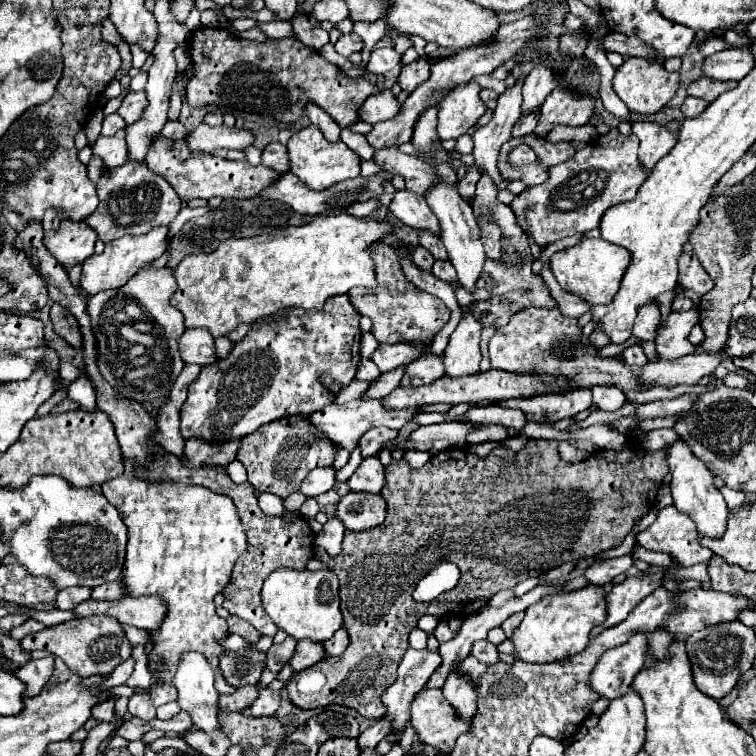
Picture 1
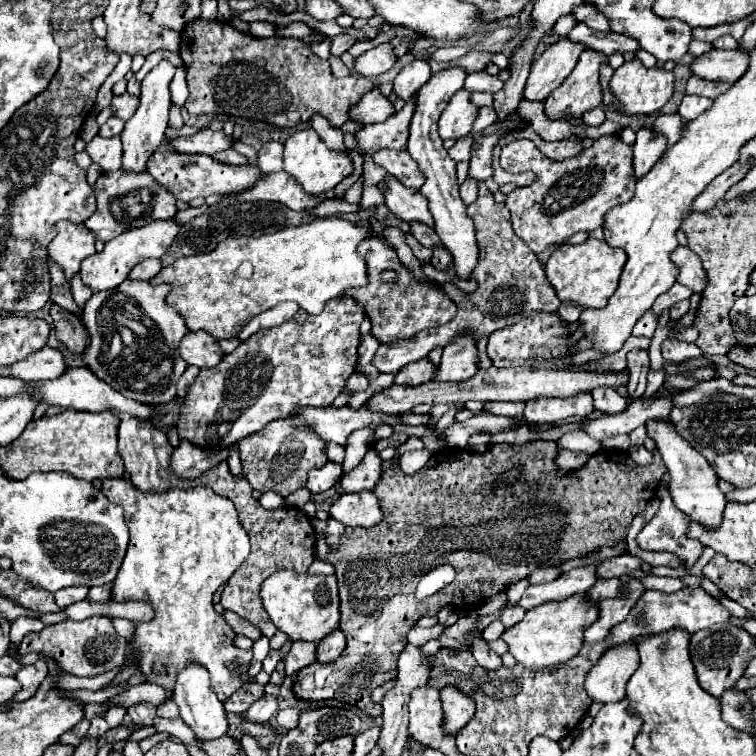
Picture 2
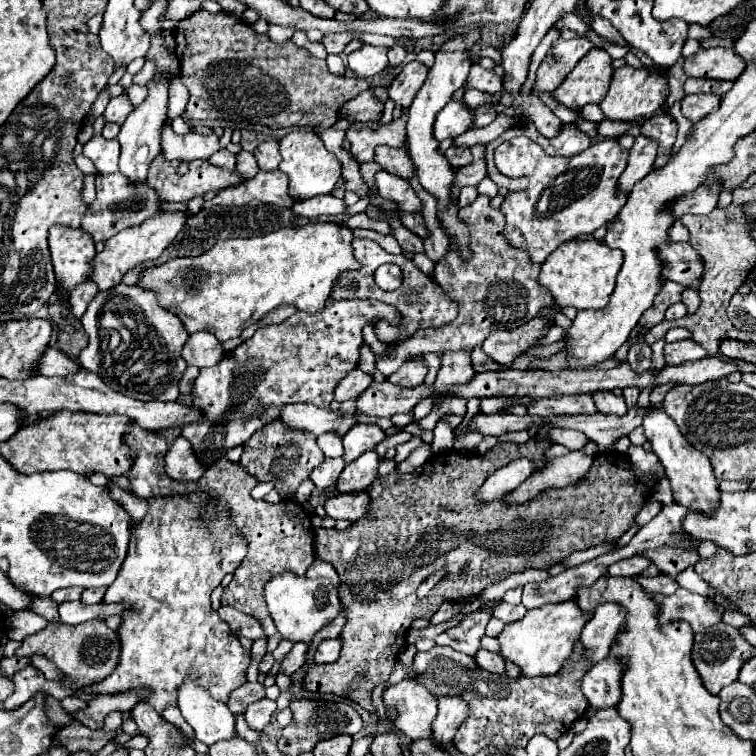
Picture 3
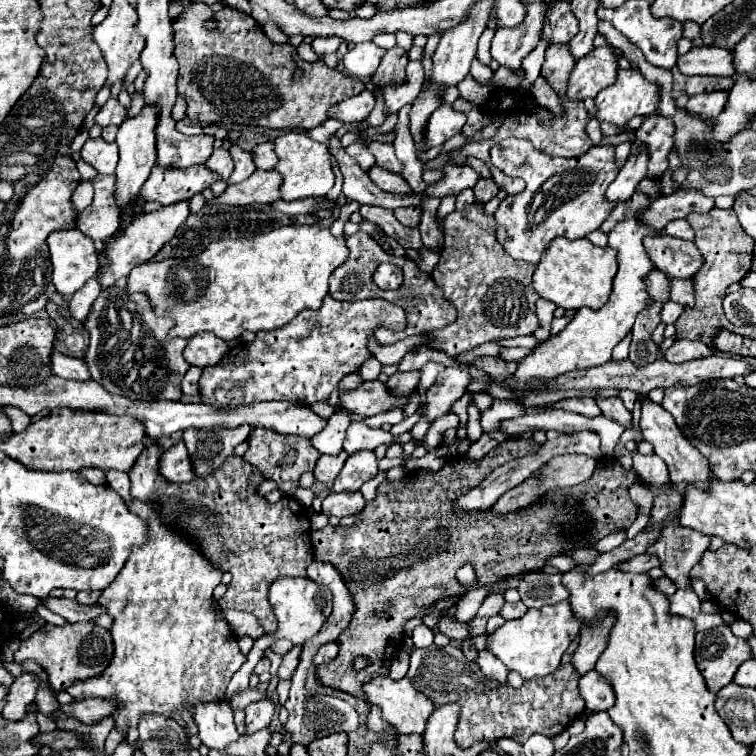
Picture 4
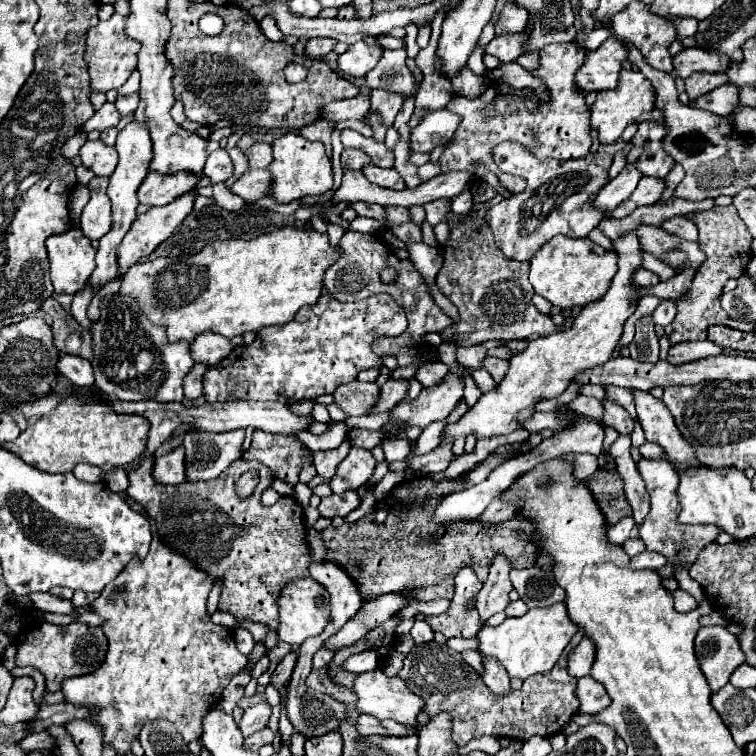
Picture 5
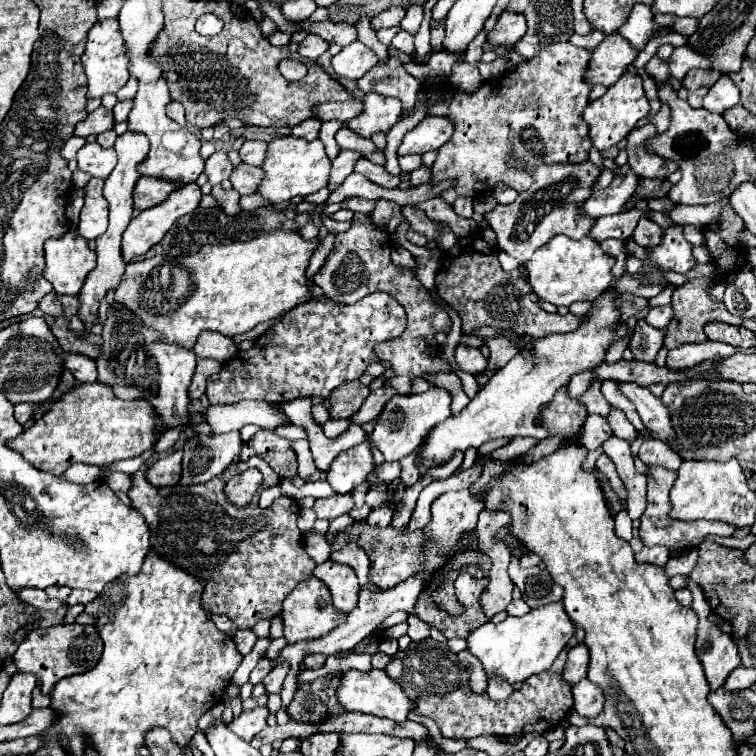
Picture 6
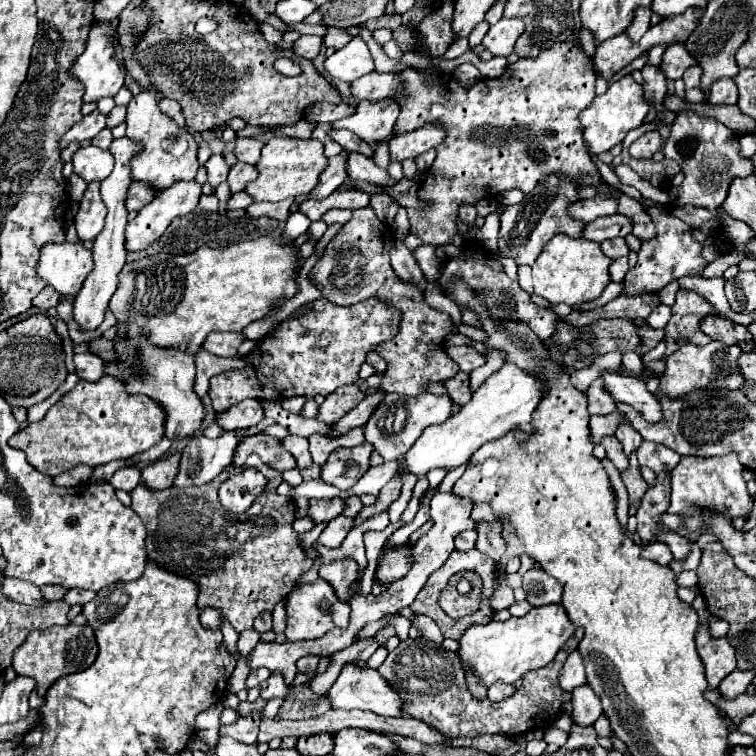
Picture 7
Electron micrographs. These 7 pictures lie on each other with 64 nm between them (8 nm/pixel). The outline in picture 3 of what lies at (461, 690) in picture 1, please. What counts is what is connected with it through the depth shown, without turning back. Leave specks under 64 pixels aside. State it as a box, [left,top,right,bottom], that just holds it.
[432,696,468,752]

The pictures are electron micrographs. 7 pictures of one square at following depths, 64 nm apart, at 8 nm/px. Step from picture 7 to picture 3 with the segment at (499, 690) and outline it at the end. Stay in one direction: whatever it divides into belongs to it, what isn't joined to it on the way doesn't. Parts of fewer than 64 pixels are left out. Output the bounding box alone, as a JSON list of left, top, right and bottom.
[474,648,506,674]

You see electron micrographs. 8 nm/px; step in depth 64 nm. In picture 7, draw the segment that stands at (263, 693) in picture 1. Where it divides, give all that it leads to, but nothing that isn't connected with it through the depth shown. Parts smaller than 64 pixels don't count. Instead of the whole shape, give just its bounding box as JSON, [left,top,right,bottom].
[220,712,260,744]

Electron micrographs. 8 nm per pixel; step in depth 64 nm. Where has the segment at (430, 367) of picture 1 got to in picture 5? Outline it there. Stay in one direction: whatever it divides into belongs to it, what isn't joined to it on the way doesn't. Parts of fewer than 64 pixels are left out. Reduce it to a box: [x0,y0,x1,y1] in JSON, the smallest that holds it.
[368,380,408,414]

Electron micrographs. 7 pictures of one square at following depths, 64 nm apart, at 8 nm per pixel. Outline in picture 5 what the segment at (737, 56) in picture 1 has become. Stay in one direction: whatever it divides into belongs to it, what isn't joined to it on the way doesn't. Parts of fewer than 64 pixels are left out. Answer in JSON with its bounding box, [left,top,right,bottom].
[674,48,728,78]

